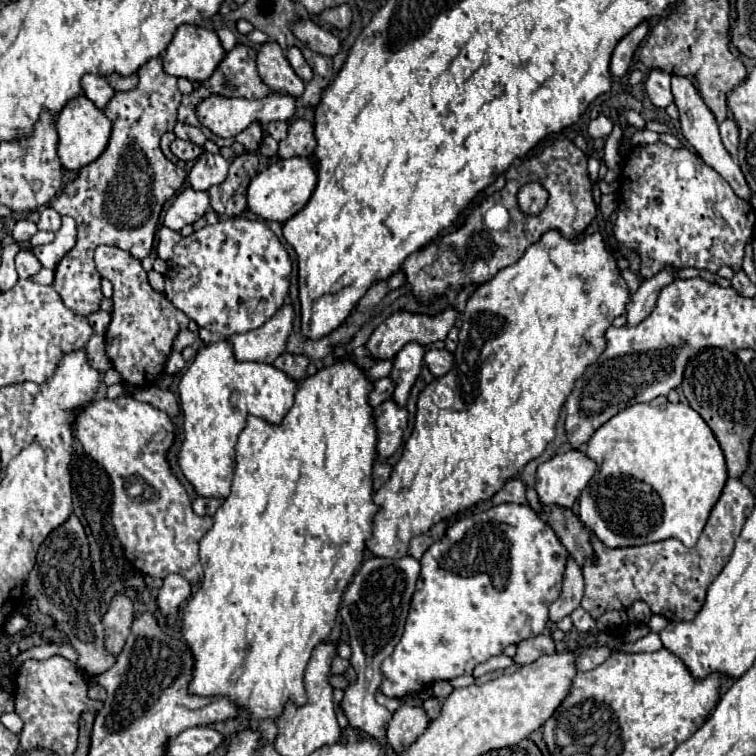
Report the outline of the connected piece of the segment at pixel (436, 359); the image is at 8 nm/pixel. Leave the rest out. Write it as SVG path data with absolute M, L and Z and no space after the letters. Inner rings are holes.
M429 348L425 354L425 362L427 368L431 370L433 376L443 376L449 372L451 364L453 364L453 354L449 350L437 350L437 348Z

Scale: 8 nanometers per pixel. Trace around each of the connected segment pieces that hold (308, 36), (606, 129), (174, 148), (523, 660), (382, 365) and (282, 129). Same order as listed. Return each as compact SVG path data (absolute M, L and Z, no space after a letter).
M309 18L293 24L293 34L313 52L321 54L321 56L335 56L337 52L341 52L341 40L337 36L333 36L329 30L323 30L321 26L317 26L315 22L311 22Z
M599 116L591 120L588 126L588 133L593 139L607 138L613 129L613 123L607 116Z
M173 140L171 142L171 152L179 158L179 160L183 160L183 162L189 162L189 160L197 160L199 158L199 154L203 152L203 148L201 146L195 146L193 142L187 142L187 140Z
M539 634L539 636L533 636L533 638L527 638L527 640L519 642L515 662L521 664L521 666L531 664L537 658L541 658L543 654L555 654L555 644L553 644L551 636Z
M391 360L380 361L371 367L369 370L366 370L367 376L370 380L378 380L383 377L389 376L392 370L393 364Z
M271 122L269 126L267 126L267 132L269 132L269 136L273 136L275 140L283 140L285 136L287 136L287 122Z

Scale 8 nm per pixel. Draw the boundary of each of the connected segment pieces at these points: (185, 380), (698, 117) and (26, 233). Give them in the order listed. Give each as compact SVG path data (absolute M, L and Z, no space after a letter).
M229 340L207 344L197 352L179 382L181 410L185 416L179 466L197 494L227 498L235 472L235 442L247 424L247 414L279 424L291 408L297 386L299 382L273 364L235 360Z
M671 76L671 90L675 96L675 106L679 110L679 122L681 122L681 130L689 142L691 148L695 148L695 152L703 158L705 164L709 164L711 168L715 168L735 190L737 196L749 200L751 198L751 190L739 170L739 166L731 160L729 152L725 150L721 138L719 138L719 124L715 122L715 116L711 114L711 110L707 108L707 104L703 102L703 96L699 94L699 90L693 86L693 82L685 76Z
M27 218L19 220L19 222L15 224L15 228L13 228L13 238L15 238L15 242L19 242L19 244L27 244L33 234L37 234L37 226L35 226L31 220L27 220Z

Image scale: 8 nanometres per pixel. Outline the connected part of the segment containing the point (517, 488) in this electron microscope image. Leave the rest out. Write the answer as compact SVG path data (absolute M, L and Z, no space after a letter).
M515 476L515 478L509 478L501 490L497 490L493 494L493 504L503 504L503 502L515 502L515 504L527 504L525 500L525 490L527 486Z

